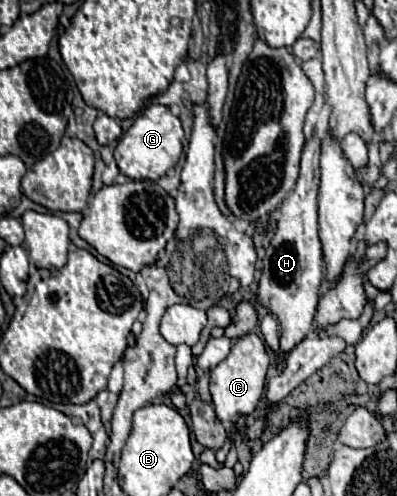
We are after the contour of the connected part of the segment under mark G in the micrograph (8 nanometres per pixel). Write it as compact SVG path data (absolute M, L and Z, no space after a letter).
M150 104L144 108L130 130L120 138L114 158L122 174L126 174L132 180L158 180L162 178L170 168L176 166L183 153L183 144L185 132L181 121L174 116L166 106L162 104Z

